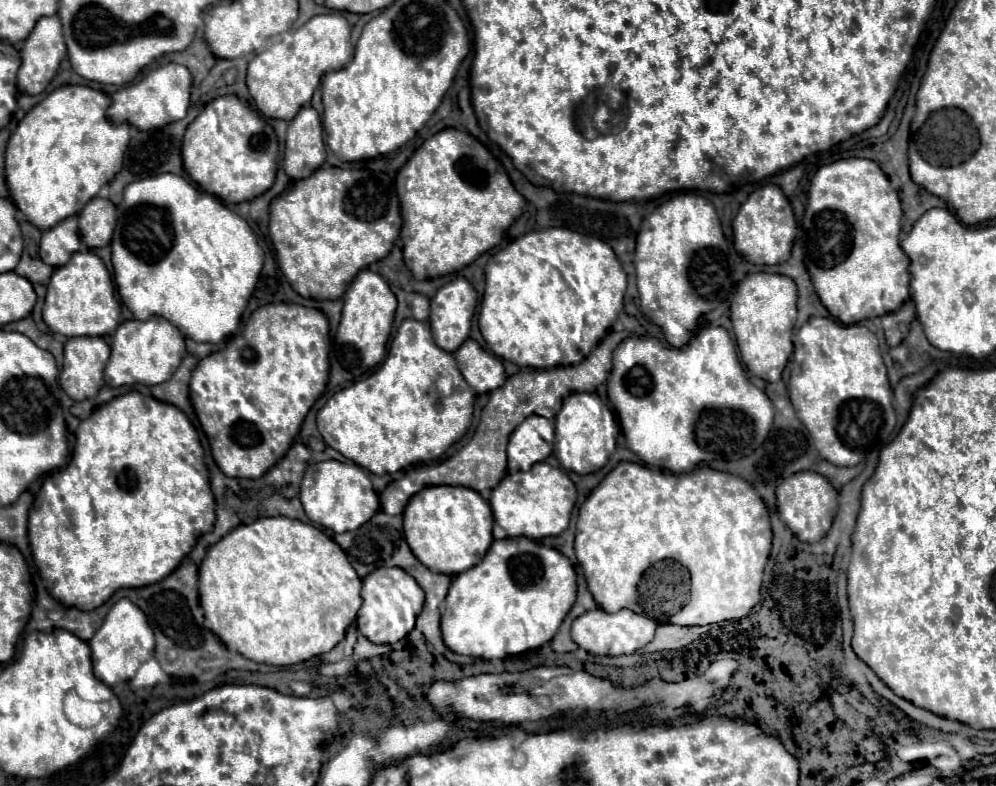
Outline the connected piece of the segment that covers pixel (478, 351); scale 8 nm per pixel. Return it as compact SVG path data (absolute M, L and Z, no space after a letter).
M473 338L461 344L455 358L463 378L475 394L485 394L487 390L497 390L505 384L505 368L501 360L481 348Z

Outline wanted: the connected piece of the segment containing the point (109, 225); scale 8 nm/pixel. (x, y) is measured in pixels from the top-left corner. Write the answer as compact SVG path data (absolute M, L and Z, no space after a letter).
M93 198L79 212L79 234L87 248L103 248L111 242L117 224L117 210L111 200Z

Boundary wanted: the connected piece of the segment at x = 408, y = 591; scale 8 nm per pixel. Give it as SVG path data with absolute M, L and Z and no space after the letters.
M377 568L363 578L363 606L357 614L359 632L369 638L373 644L395 644L405 638L417 620L417 614L423 608L425 592L405 570L401 568Z

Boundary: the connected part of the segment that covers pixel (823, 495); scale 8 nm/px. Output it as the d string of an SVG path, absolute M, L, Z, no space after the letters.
M797 472L777 486L777 510L779 518L801 542L817 542L831 528L837 512L837 490L825 476L817 472Z

